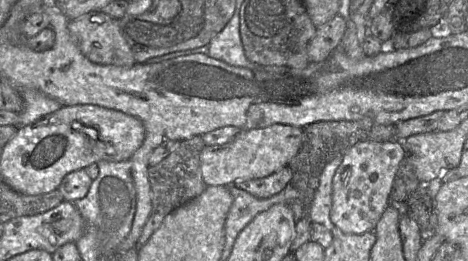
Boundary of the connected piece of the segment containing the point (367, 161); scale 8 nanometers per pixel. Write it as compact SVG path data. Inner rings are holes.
M362 140L343 155L333 177L330 212L330 219L338 232L356 235L374 232L378 221L390 205L396 172L405 157L406 150L401 141Z

